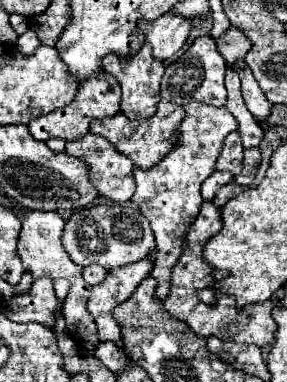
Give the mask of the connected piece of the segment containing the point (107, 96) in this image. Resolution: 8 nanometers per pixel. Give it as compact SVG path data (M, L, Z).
M101 73L101 75L95 75L89 81L85 81L85 85L79 87L77 97L69 105L53 111L45 117L33 119L29 123L29 131L39 141L47 141L51 137L61 137L65 141L75 141L75 139L81 139L89 133L89 123L93 119L105 119L105 117L115 115L119 111L119 103L121 103L121 87L117 85L117 79L109 73L107 75Z

